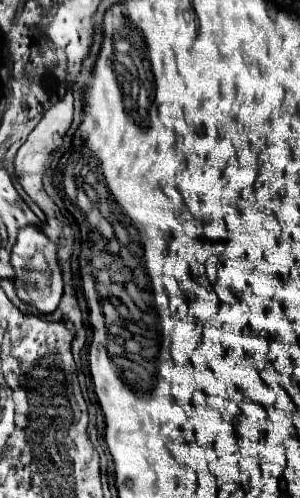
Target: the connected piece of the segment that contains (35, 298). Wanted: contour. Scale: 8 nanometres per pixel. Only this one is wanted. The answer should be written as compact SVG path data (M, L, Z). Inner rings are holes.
M22 228L18 232L16 244L10 254L10 264L14 268L14 286L18 298L36 308L40 314L52 314L58 308L62 296L62 272L56 258L56 244L52 244L38 228Z

